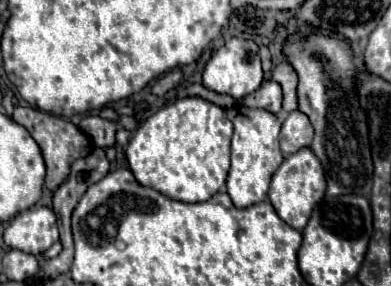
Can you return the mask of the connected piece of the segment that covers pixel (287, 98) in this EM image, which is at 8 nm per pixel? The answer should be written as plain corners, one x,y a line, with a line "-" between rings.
282,61
278,67
272,69
272,79
282,87
284,91
284,101
282,101
282,109
284,111
294,111
298,107
298,99
296,99
296,85
298,85
298,75
292,69
290,63

